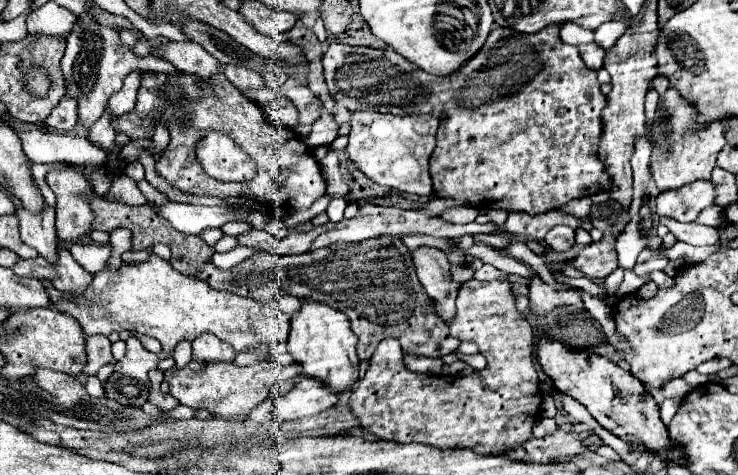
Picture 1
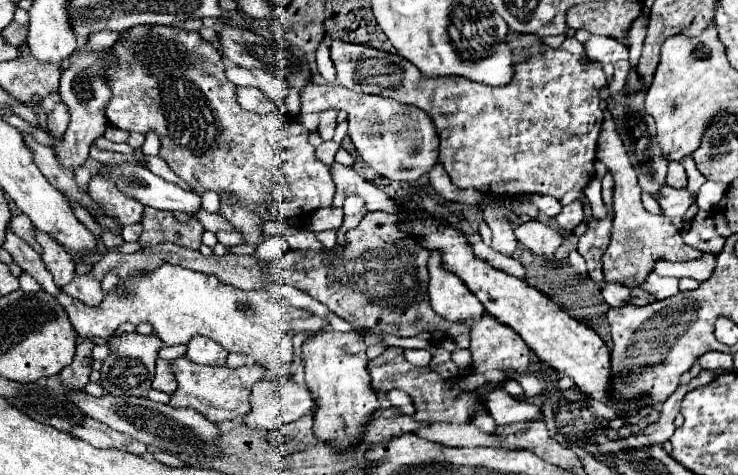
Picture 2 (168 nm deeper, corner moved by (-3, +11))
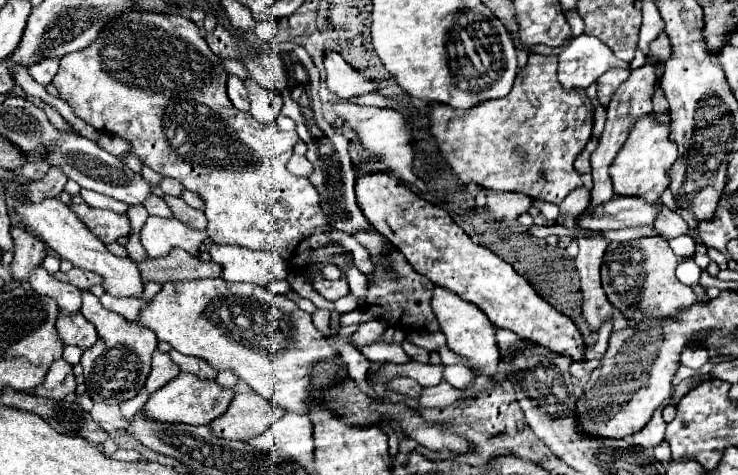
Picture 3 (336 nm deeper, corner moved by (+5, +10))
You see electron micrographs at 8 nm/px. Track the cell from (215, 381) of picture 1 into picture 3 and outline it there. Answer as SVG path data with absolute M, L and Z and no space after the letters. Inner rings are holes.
M180 372L172 382L156 390L142 412L146 416L152 416L154 420L162 422L184 422L184 424L212 424L220 414L224 414L234 398L232 388L220 386L216 380L202 380L198 376L192 376L188 372Z

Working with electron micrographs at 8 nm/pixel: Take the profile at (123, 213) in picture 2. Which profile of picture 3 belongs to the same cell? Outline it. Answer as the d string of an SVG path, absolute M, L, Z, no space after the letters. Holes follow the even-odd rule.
M72 198L70 208L74 208L76 216L90 228L92 234L96 234L104 244L116 242L120 236L128 236L130 220L126 214L116 214L112 210L100 210L90 208L82 198Z

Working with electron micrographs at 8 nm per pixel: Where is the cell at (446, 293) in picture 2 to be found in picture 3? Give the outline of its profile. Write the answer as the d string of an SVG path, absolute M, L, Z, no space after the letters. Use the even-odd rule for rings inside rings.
M442 286L434 288L430 304L432 304L432 312L440 322L442 332L446 334L448 348L464 356L472 370L484 370L486 376L494 376L496 366L500 362L500 350L496 346L496 326L492 326L488 316L480 308L476 308L476 304L472 306L472 302L464 302L460 296L456 296L454 292Z

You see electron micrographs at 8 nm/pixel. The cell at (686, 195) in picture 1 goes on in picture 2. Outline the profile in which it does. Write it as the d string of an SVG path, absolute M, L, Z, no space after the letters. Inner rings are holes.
M664 185L658 191L658 205L660 205L662 213L670 219L682 217L692 203L694 203L694 199L690 197L688 189L674 189L674 187Z

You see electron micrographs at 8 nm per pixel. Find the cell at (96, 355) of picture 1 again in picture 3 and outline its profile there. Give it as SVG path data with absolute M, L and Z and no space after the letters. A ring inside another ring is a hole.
M60 358L50 366L44 384L38 386L34 390L34 394L62 400L62 398L74 394L74 390L76 390L76 376L72 372L72 366Z

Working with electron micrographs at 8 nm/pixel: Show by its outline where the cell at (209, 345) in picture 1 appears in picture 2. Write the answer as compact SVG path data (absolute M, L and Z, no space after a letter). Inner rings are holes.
M194 337L188 343L188 351L186 355L190 357L190 361L200 363L200 365L212 365L212 367L220 367L224 365L228 351L224 347L220 347L216 341L208 339L208 337Z

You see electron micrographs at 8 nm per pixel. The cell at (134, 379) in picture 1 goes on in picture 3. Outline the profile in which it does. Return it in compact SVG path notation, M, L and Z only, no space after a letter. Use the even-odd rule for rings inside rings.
M82 290L82 316L92 322L98 330L98 342L84 352L82 366L84 366L84 378L86 378L86 392L92 400L104 402L104 404L120 404L124 400L134 398L142 388L150 372L150 358L156 350L156 334L152 330L144 328L142 324L130 324L122 316L106 310L100 300L88 292Z

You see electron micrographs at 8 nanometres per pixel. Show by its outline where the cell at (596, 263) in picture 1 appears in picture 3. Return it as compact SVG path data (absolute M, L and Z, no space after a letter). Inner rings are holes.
M648 236L648 238L630 240L630 242L610 242L606 248L606 254L604 254L604 264L602 264L602 288L608 296L608 300L614 304L614 308L618 312L622 312L622 316L634 318L636 322L664 318L664 316L676 316L680 310L684 310L696 302L696 294L692 292L692 288L682 284L674 276L674 270L680 262L682 262L682 258L672 252L670 244L662 236Z

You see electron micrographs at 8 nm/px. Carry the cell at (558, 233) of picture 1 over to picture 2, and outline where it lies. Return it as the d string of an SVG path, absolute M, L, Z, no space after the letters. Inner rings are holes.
M574 201L566 207L562 207L562 211L556 215L556 223L566 229L566 231L572 231L574 227L578 227L584 219L584 209L582 209L582 203L580 201Z

